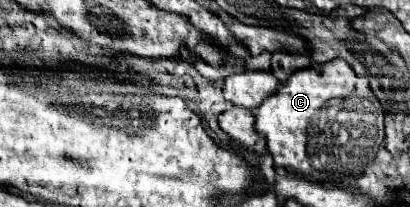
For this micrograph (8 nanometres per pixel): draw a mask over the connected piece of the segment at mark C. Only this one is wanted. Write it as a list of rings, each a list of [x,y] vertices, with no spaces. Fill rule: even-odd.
[[[333,59],[327,63],[313,63],[305,69],[295,71],[285,83],[279,85],[277,93],[273,93],[273,97],[269,97],[269,101],[263,101],[261,107],[255,113],[255,127],[257,133],[261,133],[267,139],[267,149],[273,155],[275,167],[291,167],[295,169],[295,173],[309,177],[313,181],[327,181],[329,173],[343,173],[343,175],[359,175],[363,173],[363,169],[375,159],[377,149],[381,147],[383,139],[385,139],[385,131],[383,131],[383,109],[379,99],[373,95],[369,81],[357,77],[357,73],[353,71],[353,67],[343,61],[343,59]],[[347,107],[355,107],[355,117],[357,117],[357,135],[341,135],[341,129],[353,129],[351,127],[351,111],[347,111]]]

